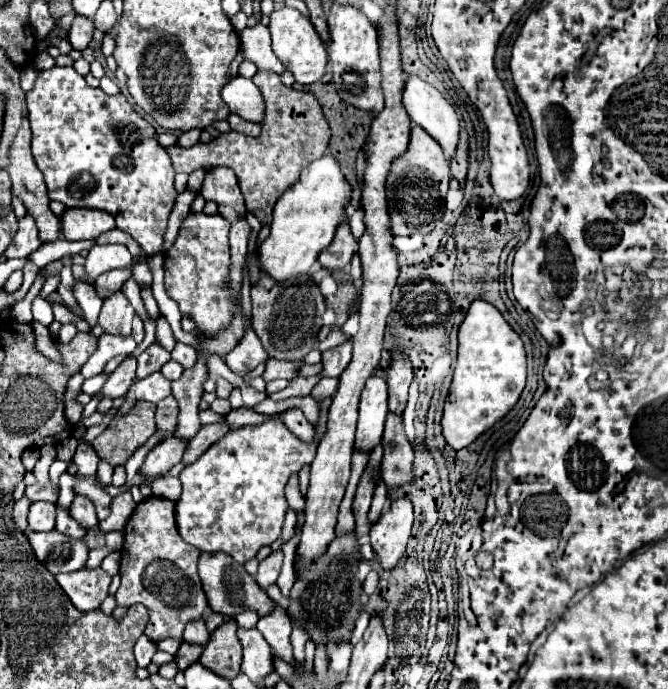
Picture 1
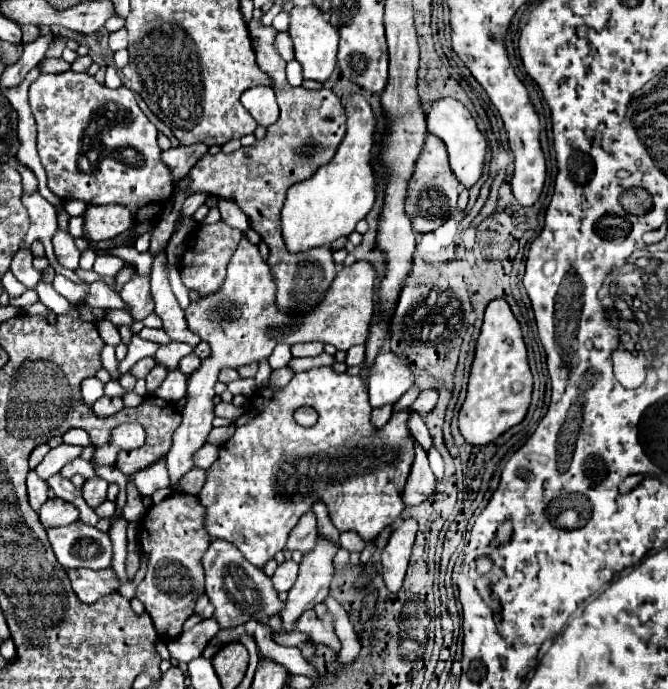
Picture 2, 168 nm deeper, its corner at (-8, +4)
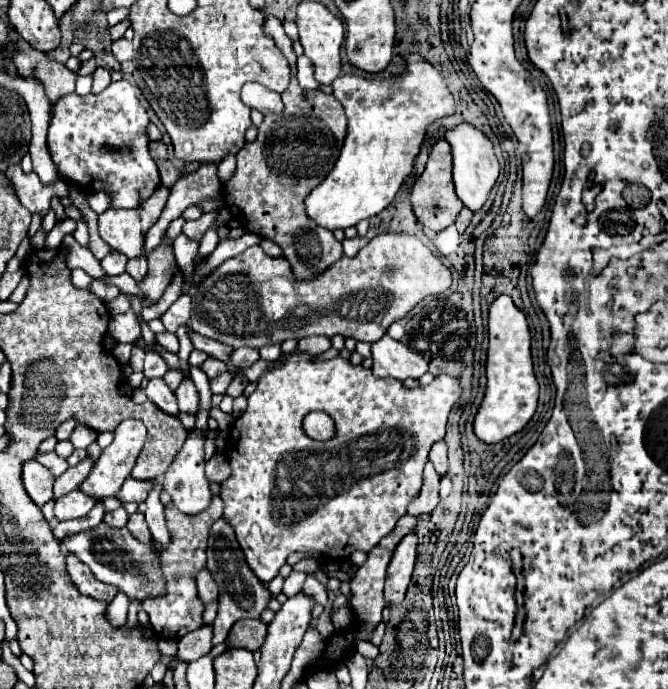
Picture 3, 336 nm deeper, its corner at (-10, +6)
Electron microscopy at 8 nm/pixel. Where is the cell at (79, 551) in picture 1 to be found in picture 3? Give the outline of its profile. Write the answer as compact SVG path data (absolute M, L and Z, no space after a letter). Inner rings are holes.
M99 523L95 529L63 539L61 545L65 545L69 553L75 553L85 565L89 565L89 569L99 581L115 585L121 593L129 597L129 601L141 603L151 597L161 597L167 591L165 589L167 581L163 577L161 559L157 555L155 543L147 543L147 545L139 543L125 527L115 529L109 527L107 523Z

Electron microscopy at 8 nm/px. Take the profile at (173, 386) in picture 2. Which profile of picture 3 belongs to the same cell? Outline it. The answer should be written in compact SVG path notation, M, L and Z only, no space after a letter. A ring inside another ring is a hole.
M183 379L183 383L175 391L175 397L179 401L181 413L189 413L189 415L197 415L199 413L199 393L197 393L197 389L195 389L191 379Z

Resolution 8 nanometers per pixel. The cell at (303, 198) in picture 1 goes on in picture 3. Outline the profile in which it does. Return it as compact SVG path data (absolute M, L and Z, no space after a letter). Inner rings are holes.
M419 53L407 55L405 63L407 63L407 73L393 77L391 81L343 75L343 77L337 77L337 81L333 83L333 95L341 101L347 115L347 135L345 135L343 149L335 167L325 177L325 181L319 187L315 187L311 195L305 199L307 215L315 219L317 225L327 227L331 231L347 229L351 225L357 225L361 219L371 219L377 213L381 213L393 201L405 177L413 171L427 127L433 121L455 113L455 99L451 91L447 89L445 79L439 75L439 71Z

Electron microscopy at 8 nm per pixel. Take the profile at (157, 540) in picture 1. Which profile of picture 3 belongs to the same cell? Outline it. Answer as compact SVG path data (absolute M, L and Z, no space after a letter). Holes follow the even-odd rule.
M213 497L209 509L199 513L199 515L193 515L193 517L179 513L173 503L169 503L165 507L167 527L169 527L171 537L173 537L173 543L161 553L163 573L167 577L167 595L143 601L143 609L147 611L151 627L157 633L159 639L175 639L177 641L183 635L187 635L189 631L199 629L203 625L201 615L203 615L205 605L199 601L195 575L205 565L205 551L207 551L209 529L215 523L215 519L219 519L221 515L223 515L223 501L221 501L221 497Z

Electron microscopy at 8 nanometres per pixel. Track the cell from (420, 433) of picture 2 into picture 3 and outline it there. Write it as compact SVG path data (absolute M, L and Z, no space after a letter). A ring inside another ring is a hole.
M437 441L435 445L433 445L433 449L431 449L431 453L429 453L429 461L433 463L433 467L435 467L435 471L439 473L439 477L445 477L445 473L447 473L447 445L445 445L445 441Z

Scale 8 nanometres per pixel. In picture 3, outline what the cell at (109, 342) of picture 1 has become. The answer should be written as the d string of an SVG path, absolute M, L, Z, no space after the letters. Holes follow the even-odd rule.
M159 333L159 335L157 335L157 343L159 343L165 351L169 351L169 353L177 353L177 351L179 351L179 341L177 341L177 337L175 337L173 333Z

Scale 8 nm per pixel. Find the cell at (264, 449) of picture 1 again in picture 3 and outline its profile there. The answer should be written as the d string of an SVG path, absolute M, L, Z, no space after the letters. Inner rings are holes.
M295 349L291 353L281 353L277 363L279 365L271 365L261 375L261 379L257 381L257 389L249 395L247 411L233 423L231 437L237 437L237 447L227 449L227 457L231 461L233 473L231 473L231 477L227 481L221 483L221 499L225 503L223 517L233 525L233 529L237 533L237 541L239 541L243 553L245 553L247 565L257 575L257 579L261 583L265 583L265 585L271 583L279 575L279 569L285 565L285 559L287 559L289 553L295 553L295 551L299 551L299 553L319 553L327 561L339 561L339 559L345 561L345 559L351 557L353 551L369 553L385 535L389 535L395 529L395 523L399 521L399 517L403 517L407 513L407 505L419 495L421 485L423 485L423 467L429 461L431 445L445 437L447 417L449 417L453 405L461 397L461 383L455 377L449 377L449 375L437 375L429 385L419 385L419 387L407 389L403 383L375 377L371 373L371 369L365 369L363 365L351 365L351 361L343 359L343 357L323 361L323 359L317 359L315 355L307 355L307 353L299 351L299 349ZM311 411L323 411L335 421L337 435L333 439L329 439L329 441L313 441L313 439L309 439L305 435L303 417L307 413L311 413Z

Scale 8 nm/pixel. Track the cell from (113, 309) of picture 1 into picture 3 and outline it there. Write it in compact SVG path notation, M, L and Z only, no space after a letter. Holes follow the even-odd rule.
M163 241L159 247L147 253L147 261L149 261L149 273L139 283L139 287L145 291L147 301L159 301L179 269L173 255L173 245L167 245L167 241Z

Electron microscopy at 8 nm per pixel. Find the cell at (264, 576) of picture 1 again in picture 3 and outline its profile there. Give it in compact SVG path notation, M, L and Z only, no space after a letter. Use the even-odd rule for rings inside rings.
M293 571L287 579L285 579L285 585L283 585L283 593L287 595L287 597L293 597L295 593L299 593L301 589L303 589L303 583L305 583L305 573L297 573L297 571Z

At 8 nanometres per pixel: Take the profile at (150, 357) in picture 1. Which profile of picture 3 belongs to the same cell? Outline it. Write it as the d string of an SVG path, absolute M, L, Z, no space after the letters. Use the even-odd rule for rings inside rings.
M149 379L147 387L145 387L145 393L167 415L175 415L175 417L179 415L179 407L177 407L175 395L173 395L173 391L167 387L167 383L163 379Z

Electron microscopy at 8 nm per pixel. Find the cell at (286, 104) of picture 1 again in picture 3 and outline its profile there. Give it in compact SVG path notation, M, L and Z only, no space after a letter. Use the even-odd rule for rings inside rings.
M267 15L265 29L291 65L291 83L281 95L285 109L279 115L267 115L259 125L257 139L253 143L245 143L237 153L237 171L233 179L225 183L223 199L231 215L247 231L259 233L283 249L283 257L291 263L297 279L309 279L323 273L343 257L341 243L329 229L315 225L315 221L307 217L303 201L307 193L311 193L333 169L347 133L347 117L343 105L339 105L333 95L299 87L295 79L297 55L293 51L293 41L283 31L283 25L275 17Z

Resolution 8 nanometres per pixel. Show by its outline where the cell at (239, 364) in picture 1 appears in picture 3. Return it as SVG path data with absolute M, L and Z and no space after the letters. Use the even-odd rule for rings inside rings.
M237 375L237 377L231 381L231 385L227 387L227 393L229 393L231 397L239 397L239 395L243 395L243 389L245 389L247 383L249 383L249 381L247 381L243 375Z

